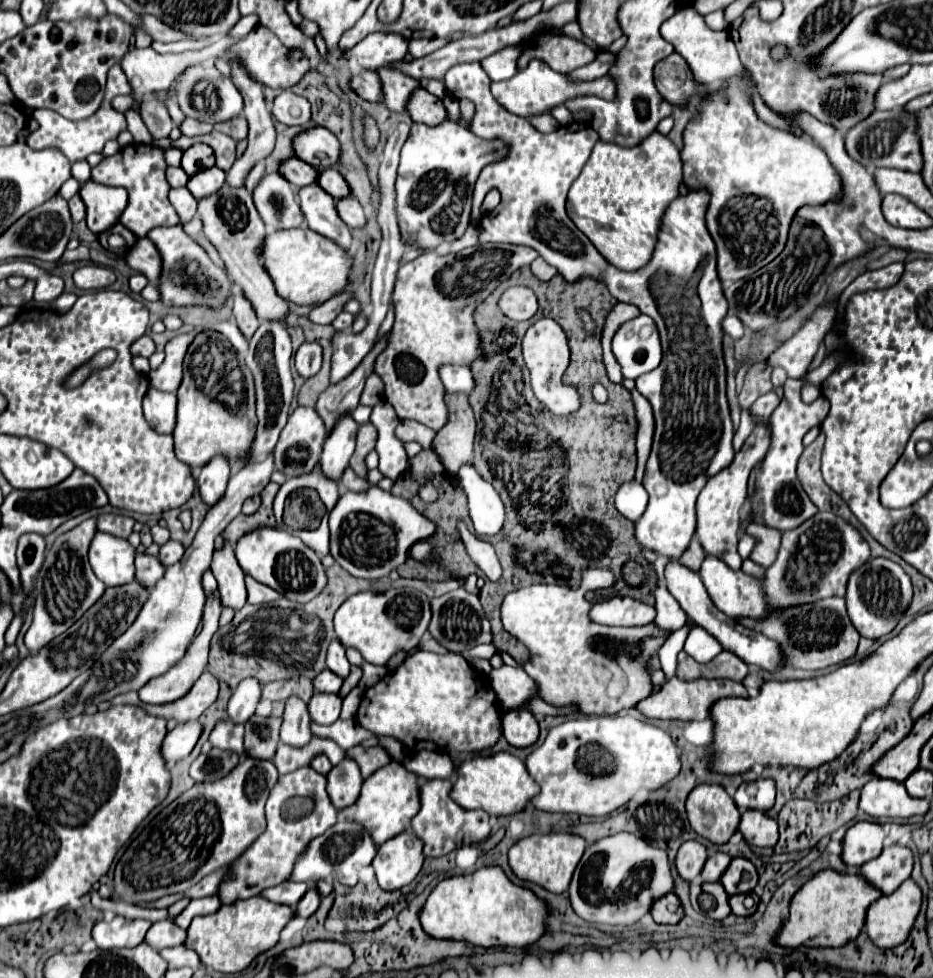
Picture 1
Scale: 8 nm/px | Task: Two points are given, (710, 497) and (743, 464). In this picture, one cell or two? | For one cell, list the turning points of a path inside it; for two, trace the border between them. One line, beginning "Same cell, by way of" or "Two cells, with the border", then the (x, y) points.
Same cell, by way of (732, 486)

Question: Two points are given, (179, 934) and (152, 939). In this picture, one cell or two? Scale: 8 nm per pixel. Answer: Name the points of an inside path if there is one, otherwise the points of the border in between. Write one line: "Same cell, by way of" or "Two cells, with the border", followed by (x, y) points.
Same cell, by way of (168, 939)

